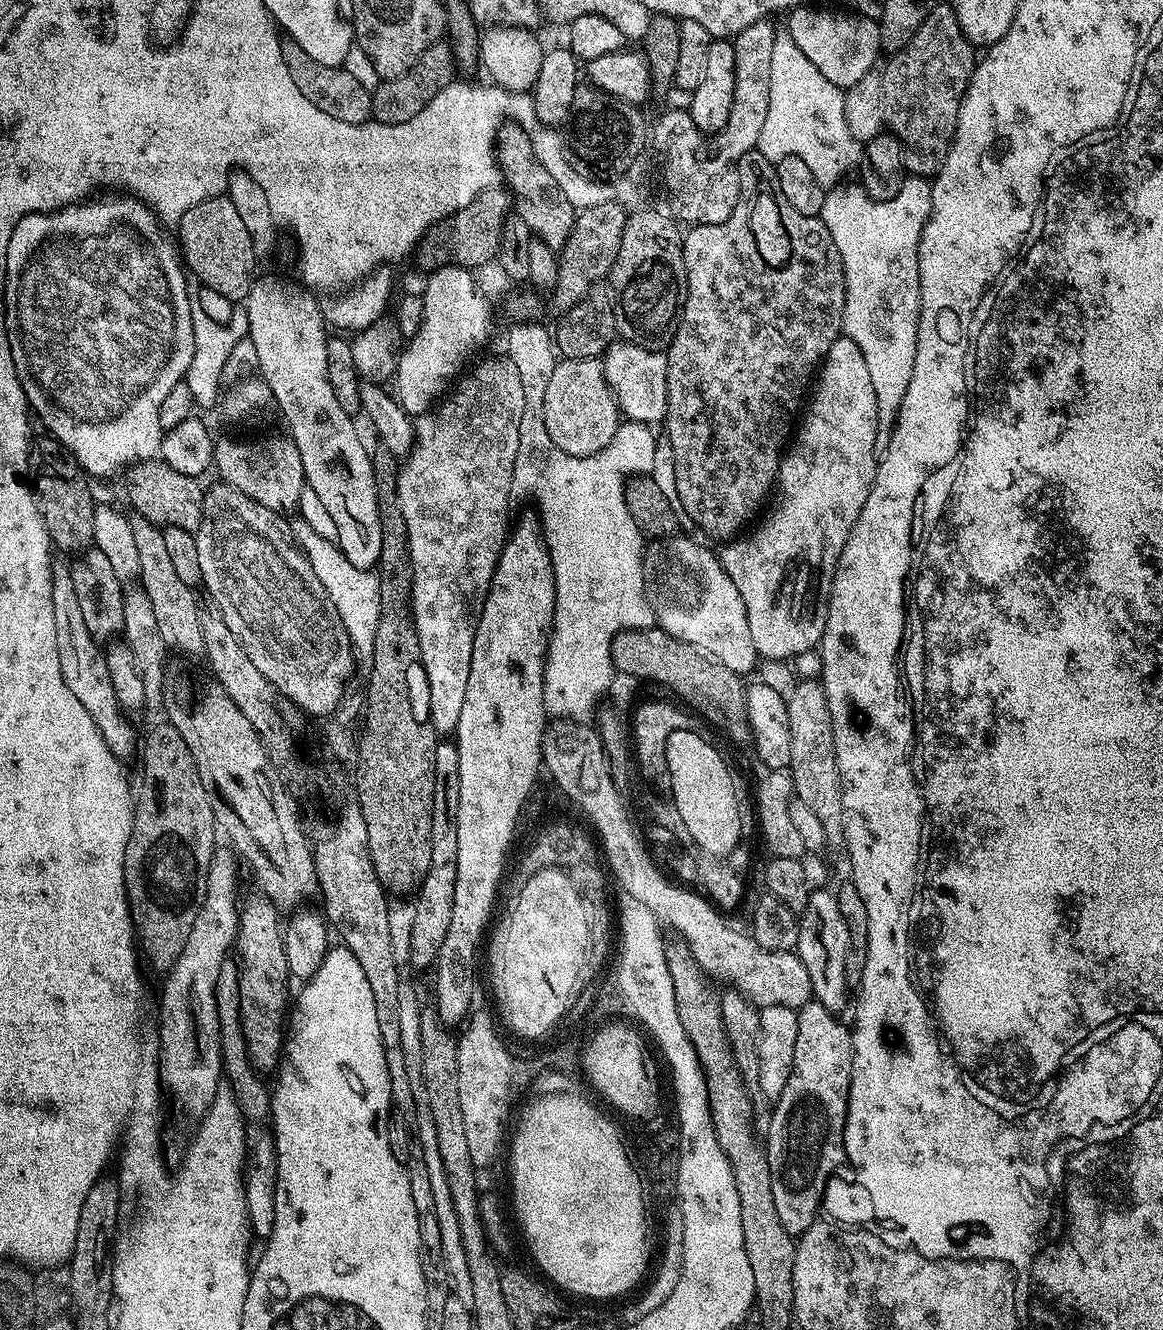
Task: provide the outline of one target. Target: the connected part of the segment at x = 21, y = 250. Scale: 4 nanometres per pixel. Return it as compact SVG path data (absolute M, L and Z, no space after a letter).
M104 196L101 200L97 198L89 199L87 202L77 202L69 204L63 208L57 208L54 212L30 212L27 216L16 223L14 234L10 234L10 242L6 250L6 278L2 281L2 288L4 288L4 328L8 341L10 342L10 350L14 358L16 366L16 373L20 378L20 385L22 386L26 398L28 399L28 407L33 413L40 415L40 420L45 424L47 431L55 436L57 442L61 444L66 451L72 453L79 462L81 468L89 477L95 476L112 476L115 472L123 473L134 464L139 464L142 460L153 459L159 453L161 441L164 438L166 429L160 425L158 418L158 410L162 410L162 402L165 401L166 396L170 394L170 390L174 390L174 386L178 386L185 379L187 371L190 370L191 359L194 358L194 322L192 321L194 315L194 300L190 295L188 296L188 280L186 275L185 265L182 263L181 257L178 255L177 245L163 232L161 221L158 219L155 212L139 198L127 198L128 200L119 200L116 196Z

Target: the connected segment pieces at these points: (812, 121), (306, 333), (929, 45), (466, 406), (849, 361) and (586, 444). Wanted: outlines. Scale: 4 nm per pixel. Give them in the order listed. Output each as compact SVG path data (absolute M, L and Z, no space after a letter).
M787 30L777 31L774 38L774 54L770 61L770 111L766 114L766 122L762 126L762 134L758 134L756 148L770 161L781 160L787 156L797 156L810 166L814 178L818 178L818 186L825 190L834 187L845 179L848 171L859 169L862 155L862 142L850 134L850 126L846 126L844 113L844 92L834 85L828 84L822 74L798 50L794 38L790 38Z
M257 275L246 301L247 337L254 342L257 350L259 375L272 391L275 407L280 407L280 412L288 423L290 438L298 446L298 454L302 454L306 484L314 488L338 526L335 543L353 566L372 570L379 565L382 554L382 522L378 514L378 494L370 448L364 445L364 440L352 421L355 419L346 410L342 410L338 398L334 398L334 386L330 386L330 374L326 374L330 332L326 327L321 301L316 301L312 297L315 295L303 283L293 280L287 280L284 276Z
M940 2L924 19L922 26L897 52L887 57L888 65L882 68L882 110L887 131L900 140L904 147L905 173L925 178L935 177L948 153L950 137L956 126L960 99L968 89L968 80L978 63L977 49L962 34L958 18L951 3Z
M507 355L484 360L472 373L461 375L461 388L445 395L427 412L415 417L415 444L399 465L396 489L402 518L406 518L406 534L412 563L412 598L410 611L420 643L420 661L430 686L430 714L437 733L455 733L462 701L466 698L466 682L470 678L470 654L474 650L474 634L482 614L490 582L494 578L496 560L510 531L508 500L512 496L512 471L518 454L518 426L522 426L522 381Z
M842 334L830 346L827 356L822 361L822 367L815 377L814 387L811 389L810 399L807 401L803 416L804 421L801 424L799 421L798 431L795 433L795 436L797 435L796 449L793 452L788 450L783 453L780 470L776 473L778 487L774 492L776 505L773 506L772 513L761 522L760 528L754 529L749 536L737 535L732 541L725 543L728 545L718 554L720 564L723 565L724 570L742 596L742 606L746 608L746 622L750 622L750 638L754 638L757 653L761 657L769 656L772 660L791 661L798 654L811 652L819 645L828 617L828 595L832 589L832 575L836 572L836 563L846 546L846 538L850 534L854 522L858 522L858 514L862 514L862 506L866 506L866 498L870 494L872 483L876 477L878 454L874 450L874 434L878 434L878 402L874 399L874 385L870 383L870 369L866 366L866 358L862 358L862 350L858 350L858 346L849 336Z
M557 359L554 374L546 382L546 402L542 402L546 434L554 438L558 450L575 456L593 456L604 451L616 439L622 423L622 413L616 395L604 377L604 366L599 359Z

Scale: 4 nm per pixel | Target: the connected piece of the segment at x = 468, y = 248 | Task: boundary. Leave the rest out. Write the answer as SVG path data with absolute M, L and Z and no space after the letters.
M493 186L482 190L462 210L454 215L442 219L423 235L414 250L417 267L426 272L433 272L437 268L451 267L477 270L483 264L497 259L502 238L502 226L507 222L514 208L514 200L509 189L504 186Z

